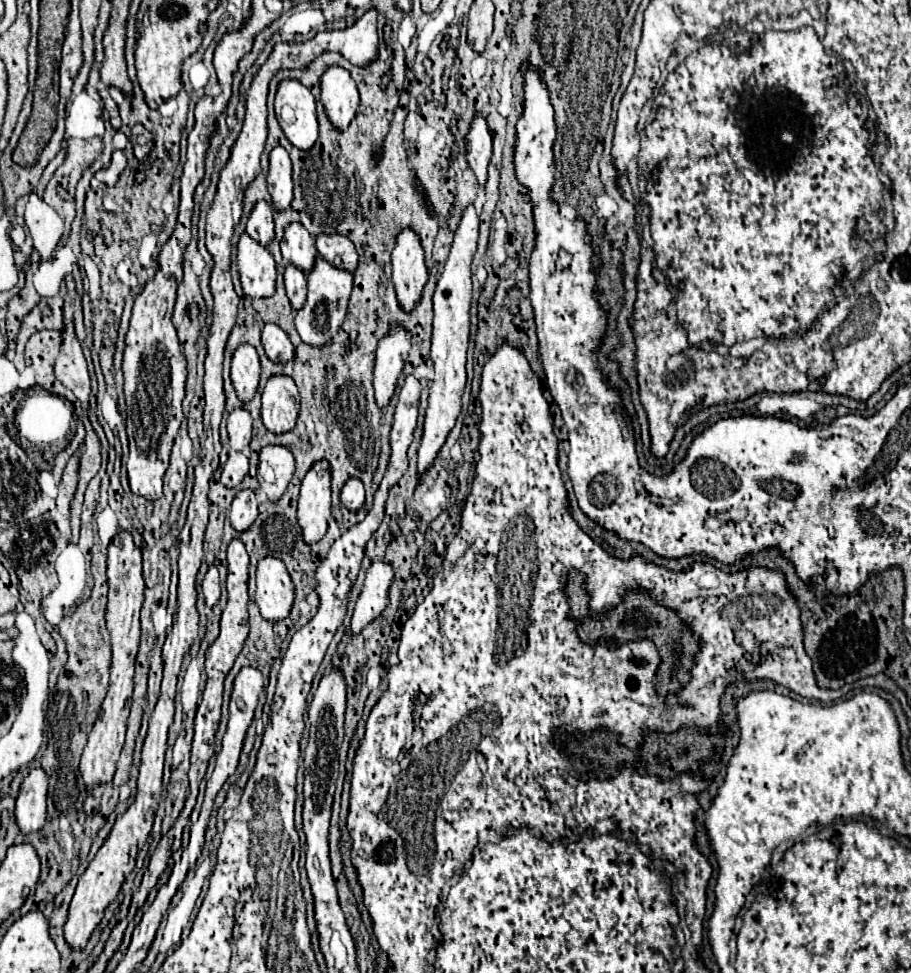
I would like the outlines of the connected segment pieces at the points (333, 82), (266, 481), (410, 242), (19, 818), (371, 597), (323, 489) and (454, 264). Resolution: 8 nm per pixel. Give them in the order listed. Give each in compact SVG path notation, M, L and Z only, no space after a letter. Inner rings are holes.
M332 65L320 77L320 89L322 103L330 121L334 123L334 127L346 129L354 119L356 107L360 103L354 79L344 67Z
M266 445L260 451L258 483L272 501L278 501L294 475L294 455L288 447Z
M410 227L402 229L396 237L392 251L392 281L400 305L410 311L416 307L422 287L426 285L428 271L424 265L424 249L420 237Z
M32 769L24 779L18 799L16 799L16 823L22 833L38 831L46 819L46 793L48 775L44 769Z
M372 563L368 569L364 589L356 601L350 629L352 633L362 631L372 619L376 619L388 605L388 587L392 581L392 567L388 563Z
M316 463L302 479L298 499L298 523L304 533L304 543L318 543L328 531L330 517L330 465Z
M468 205L462 213L460 225L454 233L450 257L444 265L444 271L438 279L434 291L434 331L432 331L432 361L436 369L436 377L430 385L426 421L424 421L424 435L418 449L418 473L430 467L432 459L444 445L448 431L454 427L456 417L462 407L462 391L466 385L466 349L468 349L468 335L470 335L470 301L472 301L472 281L470 281L470 263L476 253L478 241L478 215L474 205Z

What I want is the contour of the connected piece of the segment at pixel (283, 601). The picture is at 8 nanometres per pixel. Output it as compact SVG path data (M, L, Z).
M264 557L256 567L256 595L254 603L268 621L284 619L294 601L294 585L280 559Z

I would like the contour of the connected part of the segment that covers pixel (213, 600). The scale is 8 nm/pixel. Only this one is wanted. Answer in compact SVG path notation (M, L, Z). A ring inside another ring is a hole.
M210 565L208 567L208 573L202 581L202 593L206 597L206 605L208 607L214 607L220 599L220 583L218 583L218 569L216 565Z

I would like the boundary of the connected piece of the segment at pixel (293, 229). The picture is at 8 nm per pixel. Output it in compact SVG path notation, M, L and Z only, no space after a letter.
M298 221L290 223L284 229L280 249L282 249L284 259L294 263L304 273L310 271L310 267L314 265L314 255L318 255L316 247L314 247L314 237L310 237L310 233Z

